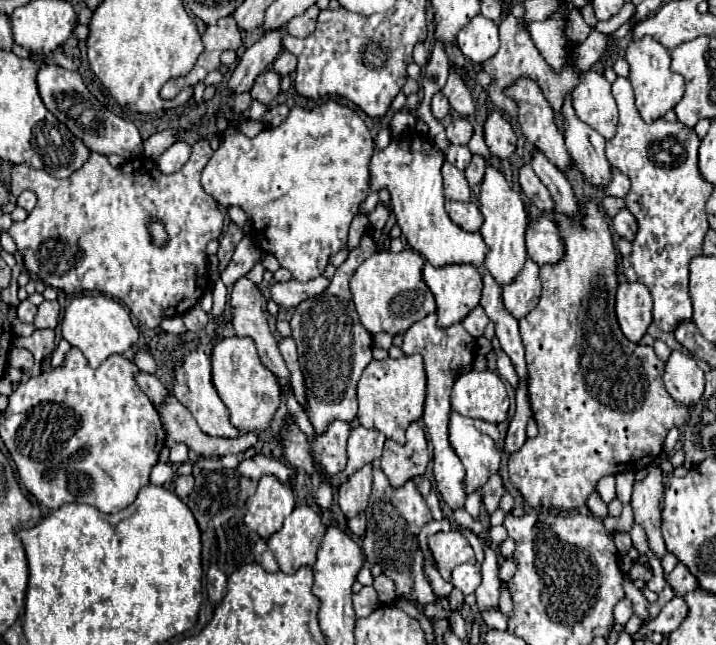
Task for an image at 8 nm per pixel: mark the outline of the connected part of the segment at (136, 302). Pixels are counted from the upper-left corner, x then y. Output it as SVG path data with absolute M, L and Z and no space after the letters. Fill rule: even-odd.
M201 139L193 145L191 157L183 169L171 175L161 175L155 161L147 157L131 159L115 169L101 153L91 153L89 161L67 179L51 177L49 173L27 165L15 165L11 171L10 193L14 196L15 193L31 189L37 195L37 205L25 221L11 225L9 235L13 237L27 271L43 279L45 285L65 291L67 295L99 291L119 299L131 309L139 323L153 329L163 321L163 317L185 315L209 289L205 247L211 239L219 239L223 227L219 205L203 191L199 183L201 171L211 157L213 149L205 139ZM153 215L159 217L167 227L169 243L165 247L155 247L149 241L147 221Z

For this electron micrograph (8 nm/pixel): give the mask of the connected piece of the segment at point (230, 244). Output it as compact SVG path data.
M229 223L229 229L227 229L225 235L219 240L219 251L217 251L217 257L219 257L219 269L225 269L229 265L229 259L233 257L233 251L238 242L243 238L243 233L237 229L235 223Z

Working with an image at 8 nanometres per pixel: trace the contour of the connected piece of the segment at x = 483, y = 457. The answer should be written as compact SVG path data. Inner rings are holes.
M451 411L449 415L449 443L457 457L461 459L465 467L465 493L471 495L479 487L485 485L489 475L493 475L499 469L501 462L501 447L499 447L499 429L495 423L463 417L457 411Z

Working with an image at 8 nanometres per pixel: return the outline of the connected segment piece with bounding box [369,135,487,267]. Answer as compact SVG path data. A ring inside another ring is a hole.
M409 135L391 139L385 149L379 149L371 157L371 191L387 189L391 193L391 211L405 235L407 243L423 255L431 265L443 267L453 263L469 263L479 267L485 259L487 245L479 233L469 233L457 227L443 209L443 167L445 157L429 143L427 137Z

